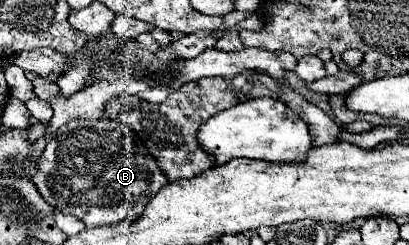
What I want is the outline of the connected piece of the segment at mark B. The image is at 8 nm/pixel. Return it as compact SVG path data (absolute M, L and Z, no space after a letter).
M75 119L57 129L55 135L59 139L53 137L47 143L39 157L39 173L31 181L51 207L79 217L87 227L135 221L147 201L169 183L155 157L121 121Z

